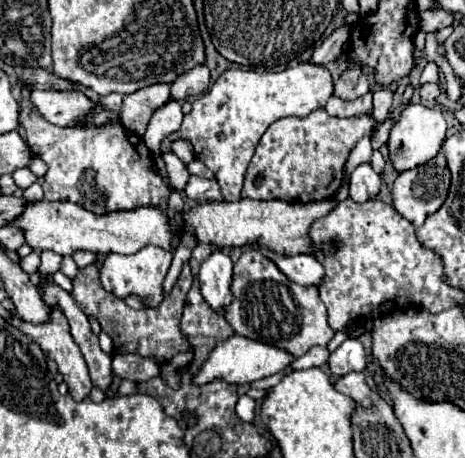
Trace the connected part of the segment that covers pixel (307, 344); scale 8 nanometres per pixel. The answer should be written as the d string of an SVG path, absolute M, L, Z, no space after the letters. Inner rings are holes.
M246 249L236 261L232 295L234 301L228 309L224 309L224 319L242 337L274 345L292 357L304 355L314 345L326 347L334 337L334 331L326 321L326 305L322 303L318 289L314 285L302 287L290 281L284 273L280 273L280 269L276 269L276 265L272 265L272 261L262 257L260 251Z

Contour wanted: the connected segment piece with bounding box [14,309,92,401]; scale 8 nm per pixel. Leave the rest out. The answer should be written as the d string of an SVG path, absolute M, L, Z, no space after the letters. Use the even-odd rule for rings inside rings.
M54 309L54 311L50 311L50 321L44 323L44 325L28 325L28 323L24 323L24 321L16 321L14 325L16 325L18 329L22 329L28 337L32 337L32 341L36 341L36 343L44 349L44 353L46 353L50 359L54 359L54 361L58 363L58 369L60 369L60 373L62 373L62 377L64 377L64 383L68 385L70 395L72 395L76 401L84 401L84 399L90 395L92 379L90 379L90 375L88 375L88 367L86 367L86 361L84 361L84 357L82 357L78 345L74 343L72 335L68 333L68 325L66 325L66 321L64 321L64 315L62 315L58 309Z

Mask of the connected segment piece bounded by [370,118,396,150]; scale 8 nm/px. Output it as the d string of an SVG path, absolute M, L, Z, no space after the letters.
M388 118L376 131L371 133L370 140L373 150L379 149L382 145L387 143L390 131L395 122L395 119Z

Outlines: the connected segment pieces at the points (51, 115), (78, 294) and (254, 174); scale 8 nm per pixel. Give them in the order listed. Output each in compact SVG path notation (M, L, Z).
M32 89L30 101L46 121L60 127L72 125L76 119L84 117L94 107L92 101L84 97L84 93L56 93Z
M102 259L78 271L78 275L72 281L74 285L72 297L78 303L78 307L88 317L94 317L100 323L102 331L110 335L116 353L138 353L156 363L166 363L166 361L172 361L178 353L192 349L180 333L180 313L192 281L188 261L182 265L180 277L176 279L172 291L164 293L164 301L158 307L146 307L146 309L132 309L126 305L124 299L118 299L114 293L108 293L100 283L100 267L102 267Z
M324 109L312 111L308 117L284 117L278 119L268 127L268 131L262 135L256 153L248 165L246 181L244 181L244 193L242 197L250 197L256 201L262 199L282 199L288 203L308 203L308 201L322 201L332 199L336 191L342 185L344 175L344 163L348 159L350 149L364 137L370 135L374 127L374 117L352 117L352 119L338 119L330 117Z

